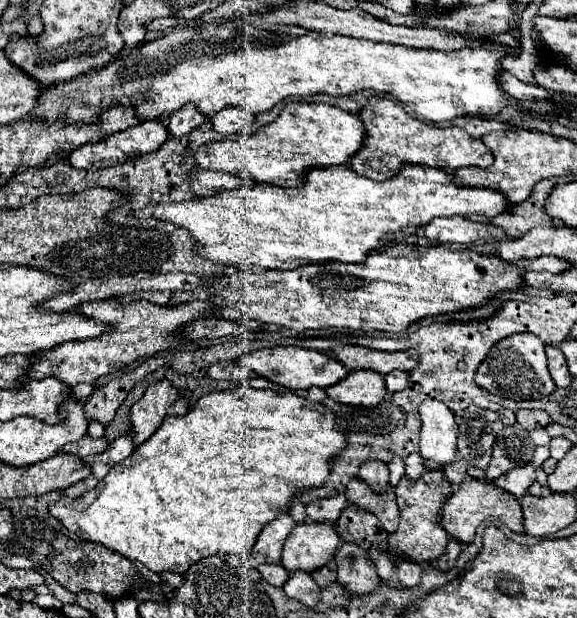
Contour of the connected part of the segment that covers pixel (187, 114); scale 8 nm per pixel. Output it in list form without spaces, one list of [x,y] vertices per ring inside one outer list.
[[[185,104],[185,108],[181,108],[181,110],[173,112],[173,116],[169,116],[167,132],[171,136],[185,136],[191,130],[199,128],[203,122],[205,122],[205,116],[201,116],[195,106]]]

